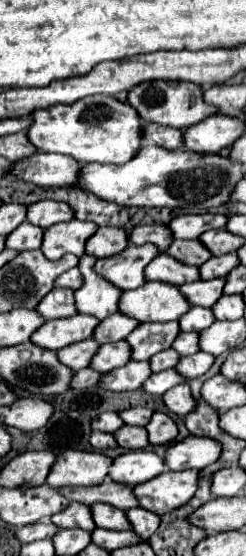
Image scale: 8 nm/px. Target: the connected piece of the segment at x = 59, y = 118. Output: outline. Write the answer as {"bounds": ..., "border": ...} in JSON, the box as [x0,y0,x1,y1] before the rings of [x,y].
{"bounds":[28,95,144,163],"border":[[[112,95],[84,97],[72,105],[52,105],[40,111],[36,109],[32,119],[34,123],[28,129],[28,137],[32,145],[44,153],[58,151],[80,163],[124,163],[140,151],[144,121],[140,121],[140,115],[132,109],[132,105],[122,103]]]}

